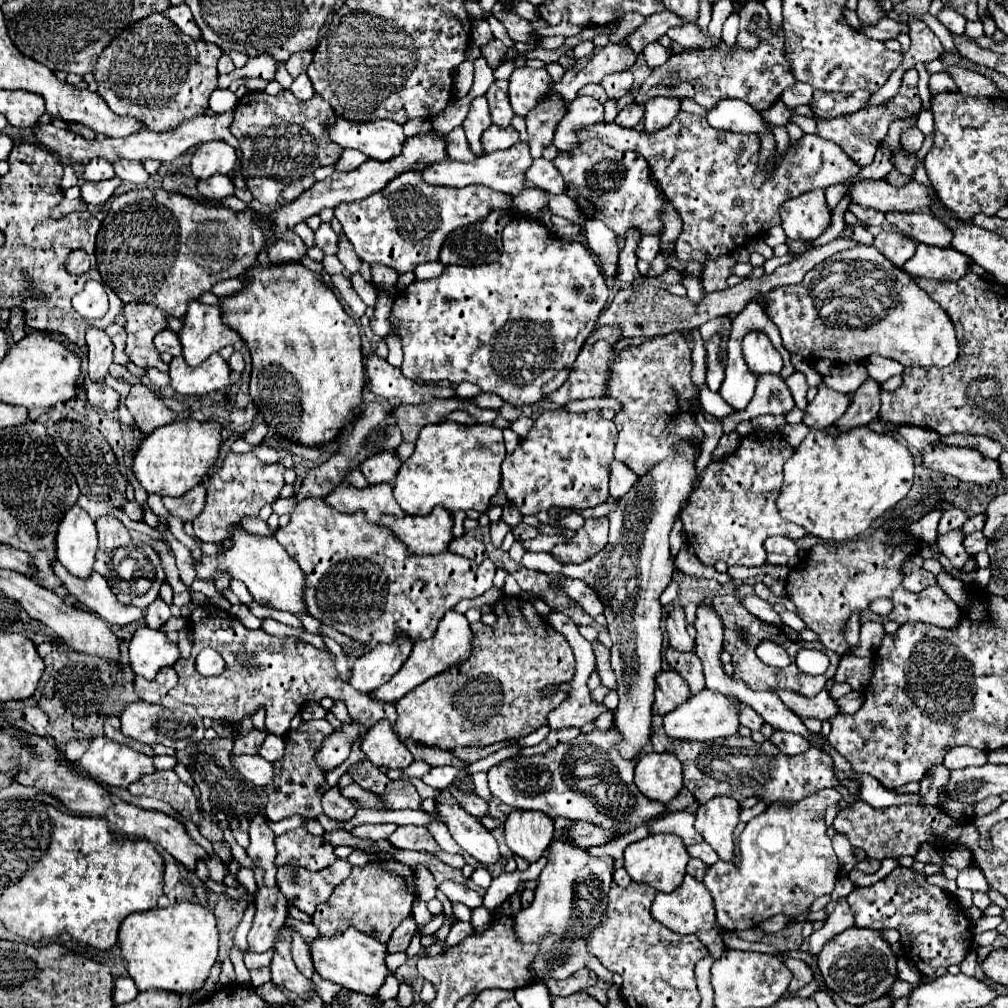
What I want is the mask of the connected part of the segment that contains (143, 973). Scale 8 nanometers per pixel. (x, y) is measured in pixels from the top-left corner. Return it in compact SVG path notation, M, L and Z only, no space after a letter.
M177 903L125 917L116 944L139 991L167 989L189 993L201 989L209 979L211 967L217 961L217 943L219 931L215 915L197 903Z

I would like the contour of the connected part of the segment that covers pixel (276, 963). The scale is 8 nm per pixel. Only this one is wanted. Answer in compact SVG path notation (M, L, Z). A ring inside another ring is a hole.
M283 929L281 935L275 939L275 955L271 961L271 973L273 973L273 983L283 985L287 991L293 991L301 999L309 999L311 993L315 993L315 985L311 979L303 977L299 969L295 967L289 951L289 939L291 939L291 929Z

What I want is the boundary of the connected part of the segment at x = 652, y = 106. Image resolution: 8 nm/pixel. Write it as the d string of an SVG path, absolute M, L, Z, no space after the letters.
M651 99L645 105L645 131L659 131L677 117L679 99Z

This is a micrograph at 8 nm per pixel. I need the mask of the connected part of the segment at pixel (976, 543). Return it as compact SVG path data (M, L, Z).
M975 531L975 533L971 533L971 535L965 537L963 545L965 545L965 551L967 551L969 555L977 555L979 551L985 551L987 539L985 539L983 531Z

